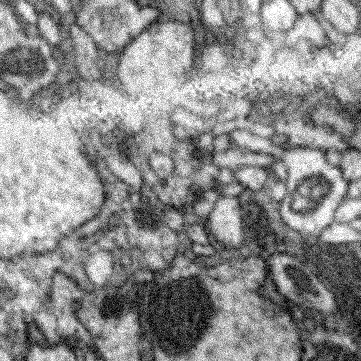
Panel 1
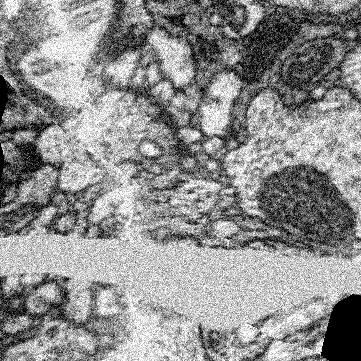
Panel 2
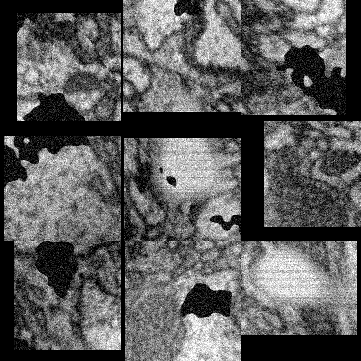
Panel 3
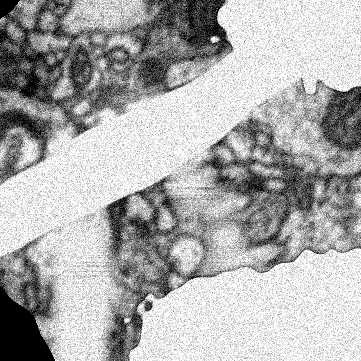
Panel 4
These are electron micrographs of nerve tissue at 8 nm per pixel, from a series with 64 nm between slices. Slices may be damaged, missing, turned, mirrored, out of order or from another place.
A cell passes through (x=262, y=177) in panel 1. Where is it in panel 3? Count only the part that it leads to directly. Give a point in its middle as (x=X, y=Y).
(x=282, y=139)

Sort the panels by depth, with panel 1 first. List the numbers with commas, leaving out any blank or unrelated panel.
1, 3, 2, 4

